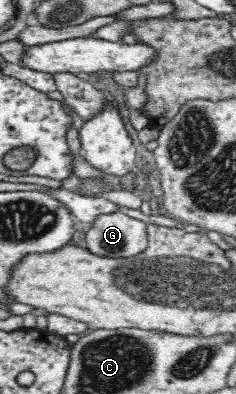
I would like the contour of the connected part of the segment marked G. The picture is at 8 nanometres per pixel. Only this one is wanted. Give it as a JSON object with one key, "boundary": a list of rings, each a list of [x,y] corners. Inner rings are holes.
{"boundary":[[[102,213],[86,232],[87,250],[114,259],[138,256],[146,247],[147,225],[124,213]]]}

